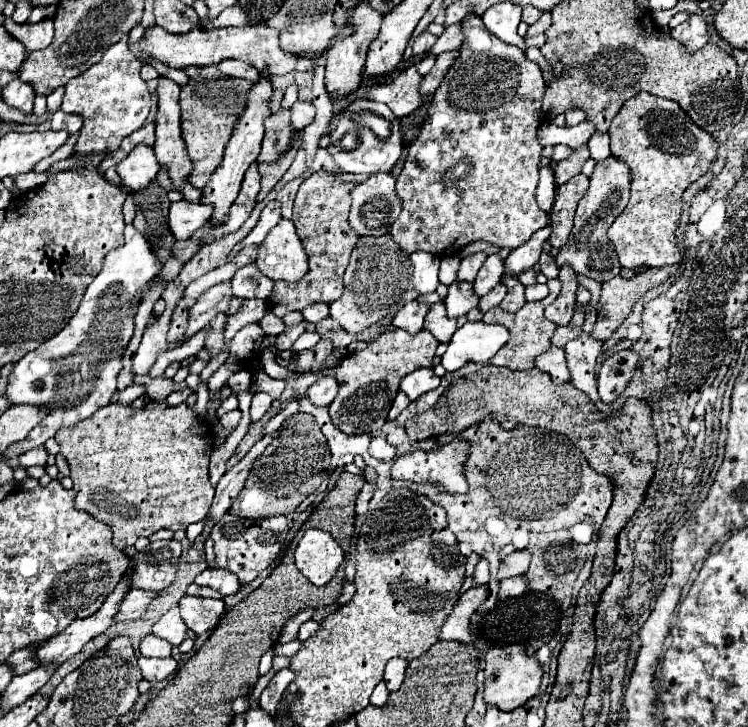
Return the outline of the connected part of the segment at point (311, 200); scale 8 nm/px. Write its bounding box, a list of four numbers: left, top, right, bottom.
[266,171,358,315]

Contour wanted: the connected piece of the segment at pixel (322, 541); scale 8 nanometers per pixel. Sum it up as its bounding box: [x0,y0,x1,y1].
[294,529,344,585]

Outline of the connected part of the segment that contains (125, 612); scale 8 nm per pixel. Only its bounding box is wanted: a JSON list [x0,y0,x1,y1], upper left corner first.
[114,589,156,621]

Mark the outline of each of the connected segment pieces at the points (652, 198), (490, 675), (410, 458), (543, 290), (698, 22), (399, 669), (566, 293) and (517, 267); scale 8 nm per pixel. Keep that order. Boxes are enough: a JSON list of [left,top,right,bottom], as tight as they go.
[[608,93,718,269],[484,645,542,711],[390,439,468,493],[526,285,548,301],[670,15,708,53],[384,659,406,691],[544,265,578,325],[504,227,552,277]]

